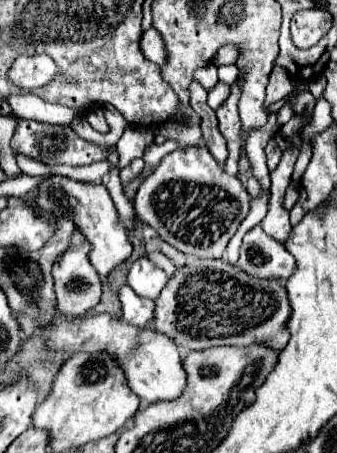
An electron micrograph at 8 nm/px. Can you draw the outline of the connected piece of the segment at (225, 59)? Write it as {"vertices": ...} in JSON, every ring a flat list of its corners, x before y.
{"vertices":[[226,45,226,47,220,47,220,49,218,49,216,57,212,59,212,65,216,65,216,67,220,67,220,65,230,65,230,63,236,61,236,57,238,57,238,53,236,53,234,45]]}

